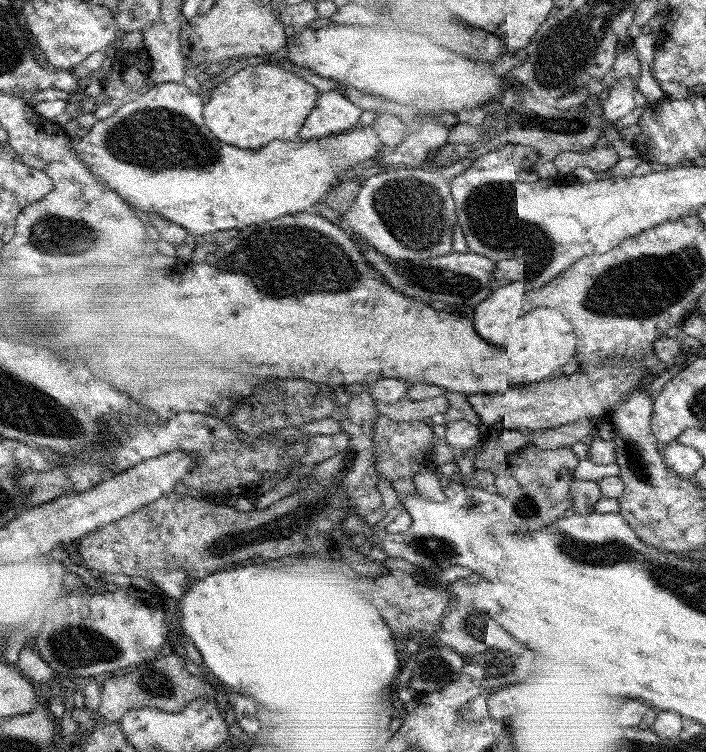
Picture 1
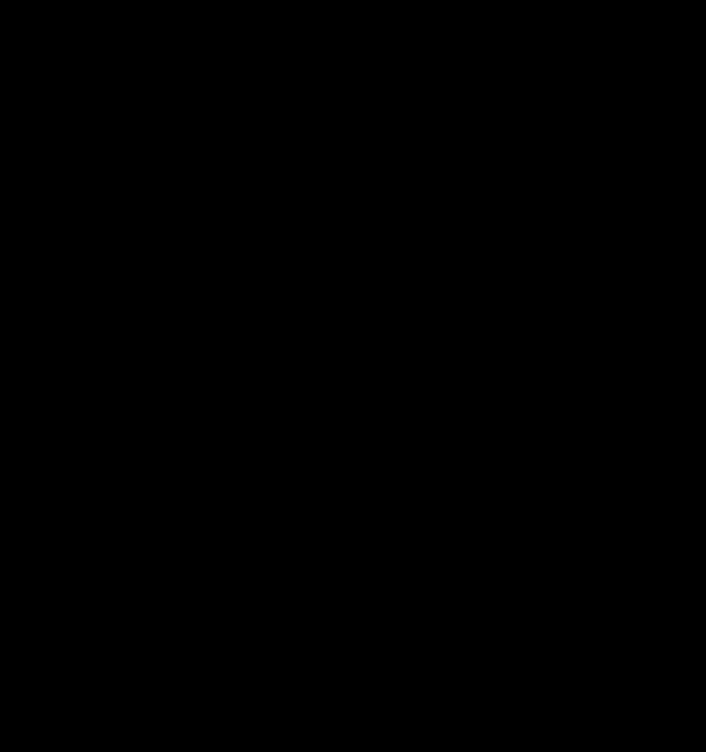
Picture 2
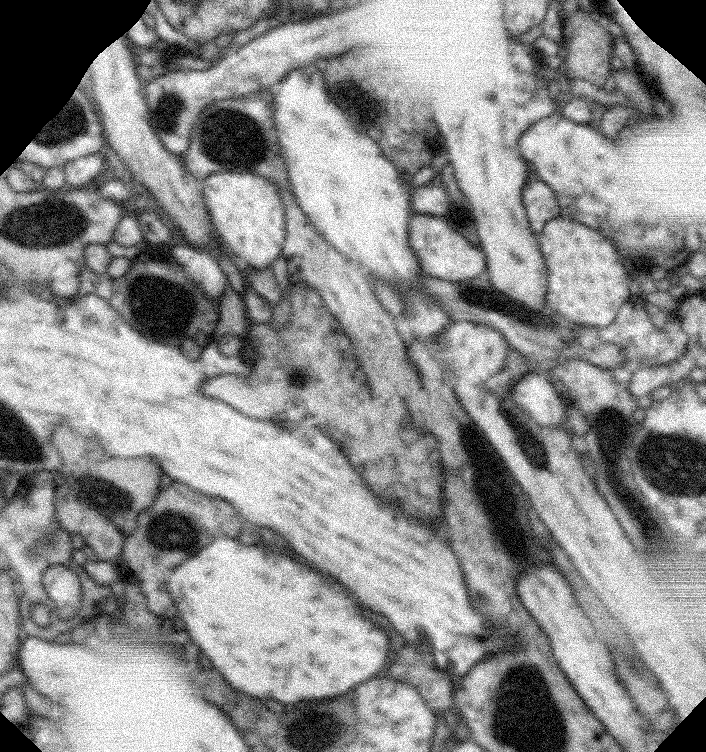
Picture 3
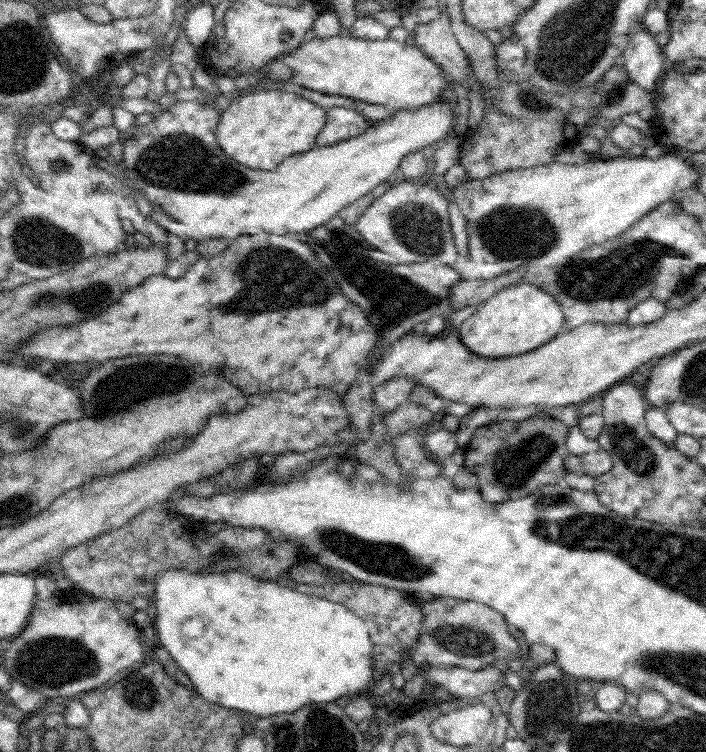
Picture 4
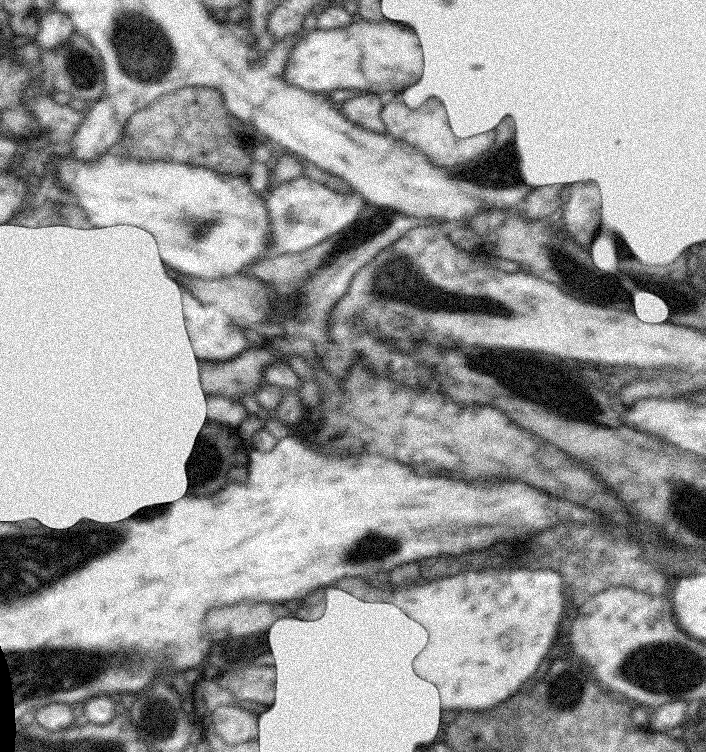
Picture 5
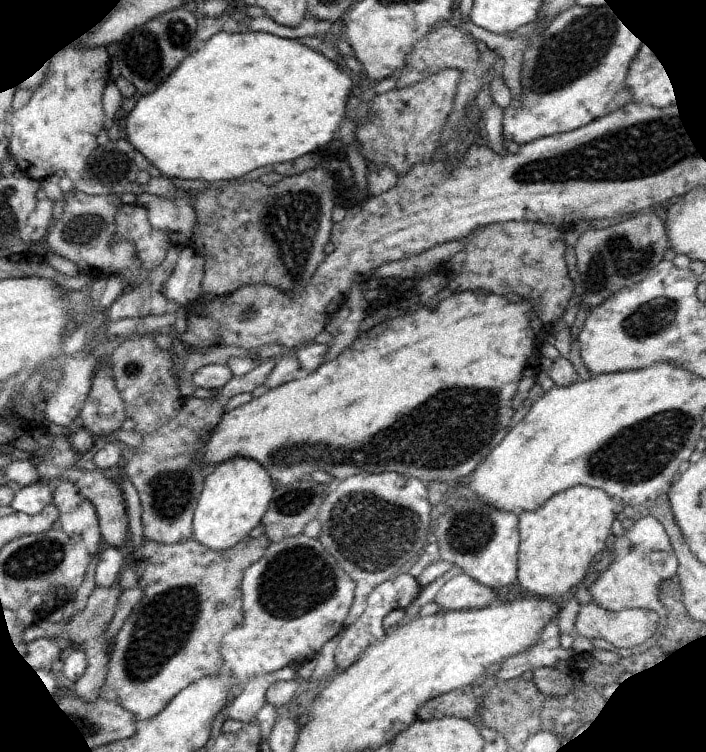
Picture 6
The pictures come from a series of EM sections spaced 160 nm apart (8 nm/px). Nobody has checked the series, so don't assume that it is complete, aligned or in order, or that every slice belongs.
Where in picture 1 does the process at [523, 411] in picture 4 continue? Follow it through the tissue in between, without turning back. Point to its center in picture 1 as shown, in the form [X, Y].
[491, 408]

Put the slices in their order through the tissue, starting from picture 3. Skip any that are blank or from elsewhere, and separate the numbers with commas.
3, 5, 4, 1, 6

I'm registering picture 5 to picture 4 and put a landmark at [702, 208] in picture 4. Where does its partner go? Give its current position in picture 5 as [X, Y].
[3, 201]

